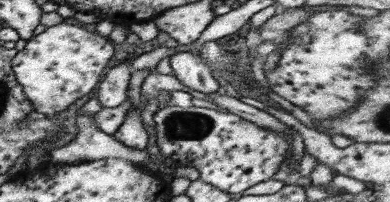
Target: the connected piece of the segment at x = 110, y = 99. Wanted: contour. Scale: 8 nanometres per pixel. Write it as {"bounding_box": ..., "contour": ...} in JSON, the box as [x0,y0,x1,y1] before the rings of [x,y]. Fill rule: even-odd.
{"bounding_box":[96,62,131,108],"contour":[[[122,62],[104,74],[96,92],[101,108],[115,108],[124,102],[131,73],[127,62]]]}

